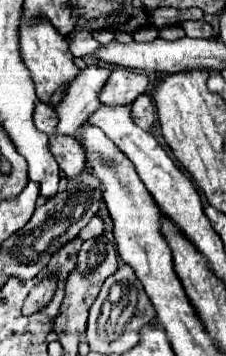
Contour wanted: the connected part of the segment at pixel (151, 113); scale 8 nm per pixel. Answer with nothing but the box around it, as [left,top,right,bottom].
[131,93,155,131]

